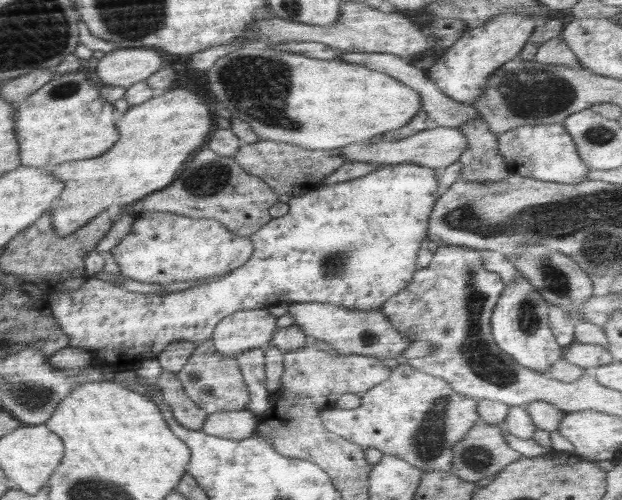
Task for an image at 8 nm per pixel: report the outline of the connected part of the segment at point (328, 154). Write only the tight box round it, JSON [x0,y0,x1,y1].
[232,140,345,197]

